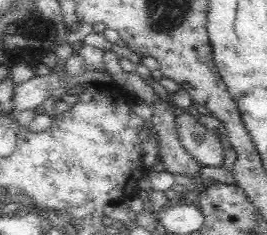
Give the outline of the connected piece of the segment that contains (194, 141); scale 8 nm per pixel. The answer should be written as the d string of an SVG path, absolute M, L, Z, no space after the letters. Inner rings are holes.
M182 113L176 119L177 136L179 136L179 143L185 150L187 150L196 159L196 161L203 167L222 167L223 162L223 146L221 146L220 134L213 129L205 128L199 122L197 117Z

